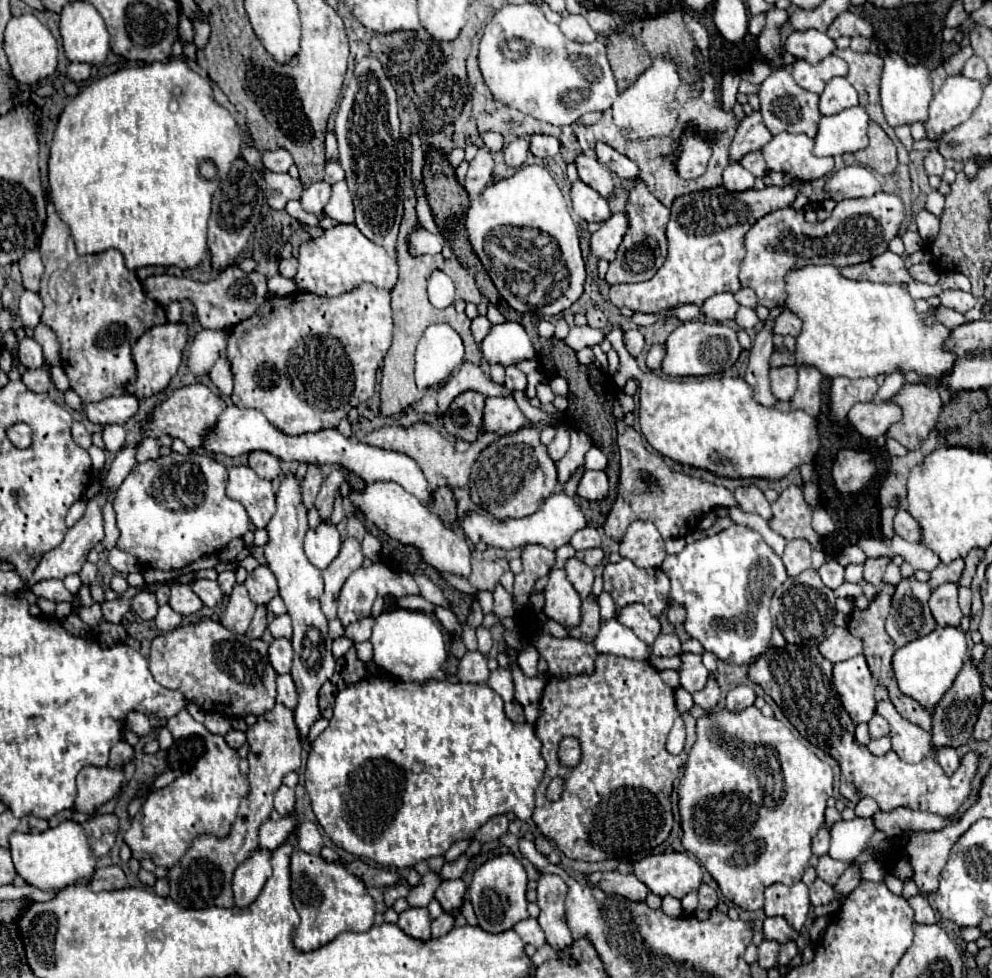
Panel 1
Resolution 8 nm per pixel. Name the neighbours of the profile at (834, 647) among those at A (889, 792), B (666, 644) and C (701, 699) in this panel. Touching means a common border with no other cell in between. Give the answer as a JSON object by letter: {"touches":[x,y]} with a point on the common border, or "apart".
{"A":{"touches":[823,656]},"B":"apart","C":"apart"}

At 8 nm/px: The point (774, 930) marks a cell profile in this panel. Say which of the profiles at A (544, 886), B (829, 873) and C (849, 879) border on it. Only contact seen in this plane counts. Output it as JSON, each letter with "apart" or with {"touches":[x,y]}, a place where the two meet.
{"A":"apart","B":"apart","C":"apart"}

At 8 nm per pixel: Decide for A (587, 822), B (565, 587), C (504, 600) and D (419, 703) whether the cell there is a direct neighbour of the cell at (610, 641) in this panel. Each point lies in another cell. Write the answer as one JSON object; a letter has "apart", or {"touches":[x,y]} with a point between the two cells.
{"A":{"touches":[623,656]},"B":"apart","C":"apart","D":"apart"}

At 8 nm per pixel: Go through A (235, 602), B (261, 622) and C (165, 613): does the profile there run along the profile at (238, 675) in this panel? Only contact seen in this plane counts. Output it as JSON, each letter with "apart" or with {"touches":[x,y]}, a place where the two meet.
{"A":{"touches":[230,629]},"B":{"touches":[252,637]},"C":{"touches":[170,629]}}

